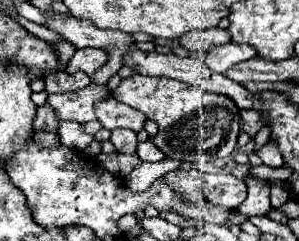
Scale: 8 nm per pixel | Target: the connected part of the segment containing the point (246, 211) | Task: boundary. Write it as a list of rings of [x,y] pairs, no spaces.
[[[246,175],[244,179],[246,187],[248,187],[248,197],[244,201],[244,205],[240,205],[240,209],[236,209],[238,213],[252,217],[252,215],[266,215],[270,211],[270,183],[266,179],[254,177],[254,175]]]

